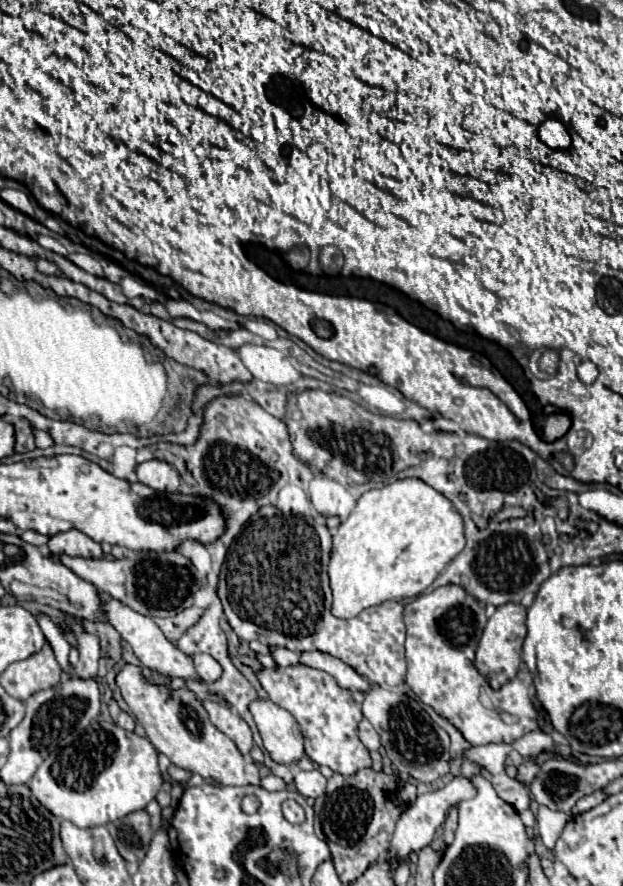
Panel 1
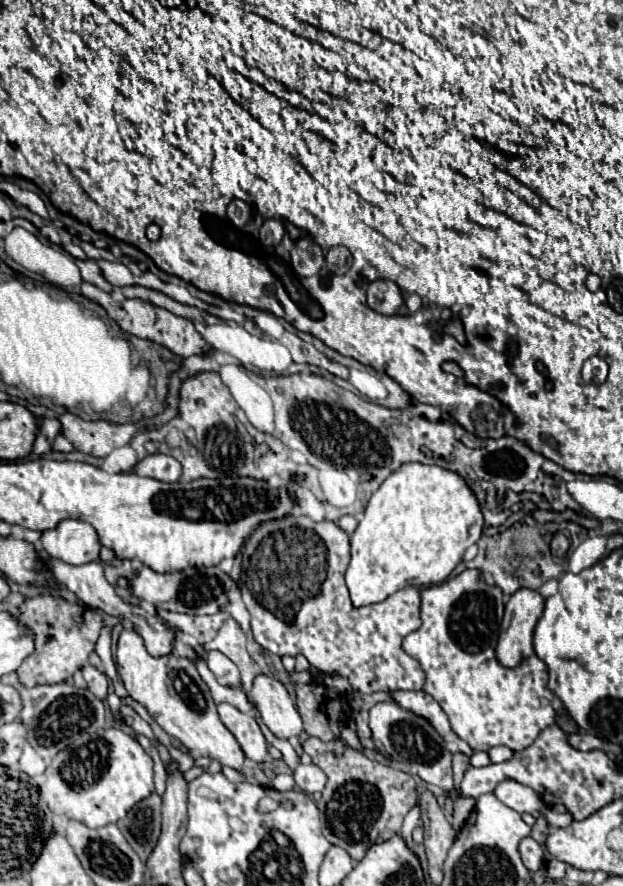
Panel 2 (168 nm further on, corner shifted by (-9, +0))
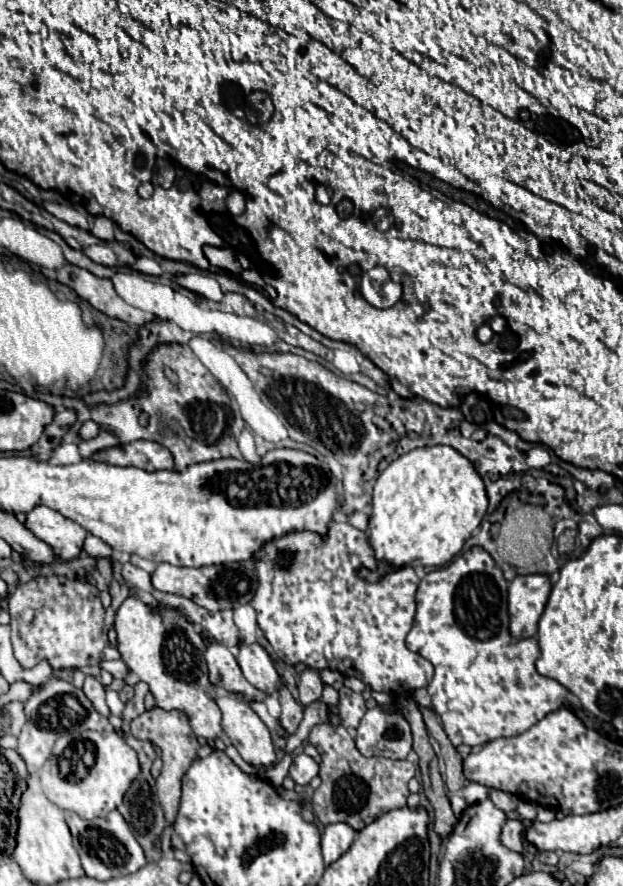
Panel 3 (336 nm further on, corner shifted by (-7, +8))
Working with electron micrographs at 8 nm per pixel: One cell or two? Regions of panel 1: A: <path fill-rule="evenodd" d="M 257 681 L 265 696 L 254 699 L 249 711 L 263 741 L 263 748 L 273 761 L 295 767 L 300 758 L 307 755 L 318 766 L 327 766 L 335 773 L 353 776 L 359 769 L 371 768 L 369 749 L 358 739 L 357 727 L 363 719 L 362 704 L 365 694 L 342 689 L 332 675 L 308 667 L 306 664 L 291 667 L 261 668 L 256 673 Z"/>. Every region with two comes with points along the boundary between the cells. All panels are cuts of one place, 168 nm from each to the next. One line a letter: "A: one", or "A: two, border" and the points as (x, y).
A: two, border (264, 696), (284, 708), (296, 721), (303, 738), (305, 754)

